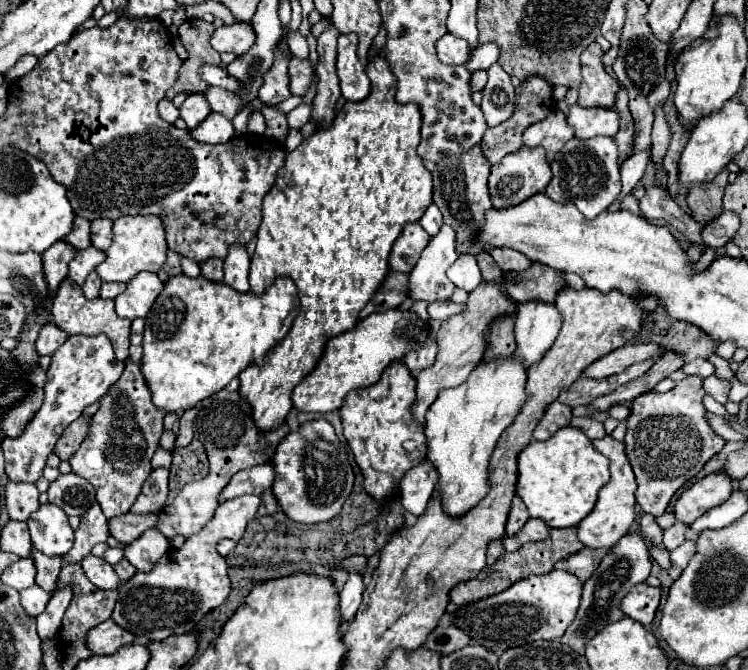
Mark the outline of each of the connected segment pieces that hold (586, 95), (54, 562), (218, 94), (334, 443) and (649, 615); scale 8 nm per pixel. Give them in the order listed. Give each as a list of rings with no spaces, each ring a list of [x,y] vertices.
[[[590,44],[582,56],[582,84],[578,90],[578,104],[586,108],[614,108],[618,82],[604,70],[602,64],[604,50],[600,44]]]
[[[32,550],[30,554],[34,558],[34,564],[36,564],[36,584],[46,590],[48,594],[52,594],[58,586],[58,574],[60,574],[60,568],[62,568],[62,560],[60,558],[50,558],[50,556],[44,556],[42,552],[38,550]]]
[[[208,86],[204,90],[204,98],[210,104],[212,112],[218,112],[218,114],[226,116],[228,120],[232,120],[238,114],[238,110],[240,110],[240,98],[234,92],[228,92],[224,88]]]
[[[322,418],[304,422],[296,432],[290,432],[278,444],[272,466],[276,474],[272,492],[284,514],[300,524],[332,520],[354,488],[354,472],[346,446],[336,436],[332,424]]]
[[[646,582],[636,584],[636,588],[632,588],[624,596],[622,612],[628,618],[648,626],[654,620],[654,614],[656,614],[656,608],[660,604],[660,598],[662,598],[662,592],[658,588],[652,588]]]

